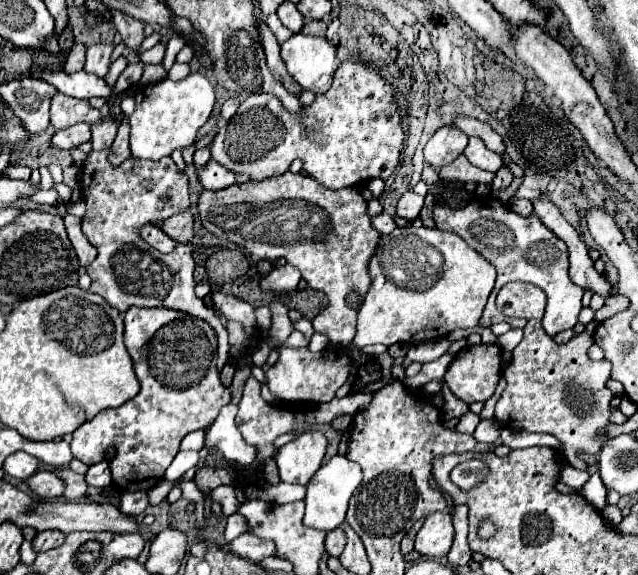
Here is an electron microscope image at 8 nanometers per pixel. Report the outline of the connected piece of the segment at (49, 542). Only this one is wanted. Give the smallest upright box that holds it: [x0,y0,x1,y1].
[32,530,64,552]

